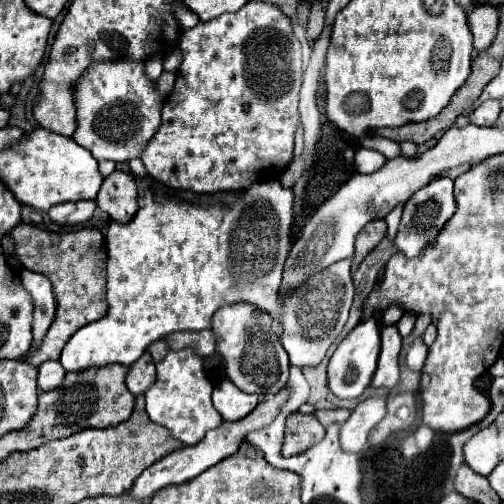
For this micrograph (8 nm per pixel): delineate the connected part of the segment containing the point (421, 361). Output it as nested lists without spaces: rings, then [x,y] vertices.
[[[415,340],[409,350],[407,350],[407,358],[405,358],[405,364],[411,368],[411,370],[417,370],[421,372],[423,366],[425,366],[425,360],[427,360],[427,346],[423,344],[423,340]]]

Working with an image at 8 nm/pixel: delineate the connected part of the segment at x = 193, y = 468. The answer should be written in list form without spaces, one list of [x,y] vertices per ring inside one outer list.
[[[287,388],[279,390],[277,394],[265,394],[263,402],[259,402],[259,406],[257,406],[251,414],[247,414],[247,418],[241,418],[239,422],[223,422],[217,430],[207,432],[207,436],[205,436],[199,444],[195,444],[195,446],[183,446],[183,448],[179,448],[179,450],[175,450],[175,452],[163,456],[159,462],[155,462],[155,464],[149,466],[147,470],[143,470],[141,476],[133,482],[133,486],[131,486],[125,494],[127,494],[129,498],[135,498],[135,500],[147,500],[147,498],[151,498],[155,492],[159,492],[161,488],[167,488],[167,486],[171,486],[171,484],[181,484],[181,482],[187,482],[187,480],[199,476],[201,472],[205,472],[207,468],[215,466],[215,464],[221,462],[223,458],[235,454],[235,452],[239,450],[241,442],[245,440],[245,436],[247,436],[251,430],[259,430],[259,428],[263,428],[263,426],[269,426],[269,422],[277,418],[277,414],[279,414],[279,410],[281,410],[281,404],[285,404],[287,398],[289,398],[289,390],[287,390]]]

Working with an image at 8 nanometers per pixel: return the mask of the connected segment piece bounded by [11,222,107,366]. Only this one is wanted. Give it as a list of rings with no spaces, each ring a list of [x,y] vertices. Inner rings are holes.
[[[23,222],[11,230],[11,238],[15,242],[15,254],[19,256],[21,264],[31,272],[45,274],[51,280],[57,298],[57,316],[45,336],[45,344],[41,344],[37,352],[27,358],[33,366],[39,366],[47,360],[59,360],[63,346],[79,328],[107,314],[107,298],[105,298],[107,256],[103,256],[105,238],[97,228],[51,234],[47,230]]]

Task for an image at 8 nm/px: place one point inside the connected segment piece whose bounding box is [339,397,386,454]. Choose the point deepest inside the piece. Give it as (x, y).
(353, 435)

